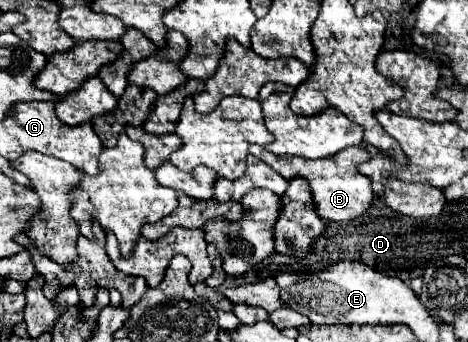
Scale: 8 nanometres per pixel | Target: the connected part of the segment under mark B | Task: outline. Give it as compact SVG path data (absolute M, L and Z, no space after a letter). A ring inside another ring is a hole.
M250 145L250 153L254 157L258 157L260 161L264 161L266 165L270 165L274 171L282 173L282 177L286 177L286 179L304 177L310 183L316 213L324 221L340 223L340 221L350 221L350 219L356 219L356 217L362 217L368 213L370 201L374 197L372 187L370 187L372 181L356 171L356 165L370 157L362 147L358 147L358 145L346 147L346 149L342 149L342 153L336 153L334 157L324 157L318 161L306 161L302 157L274 157L274 153L268 153L262 145Z

